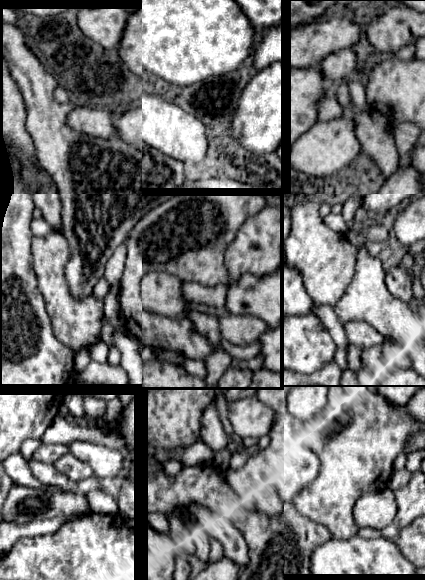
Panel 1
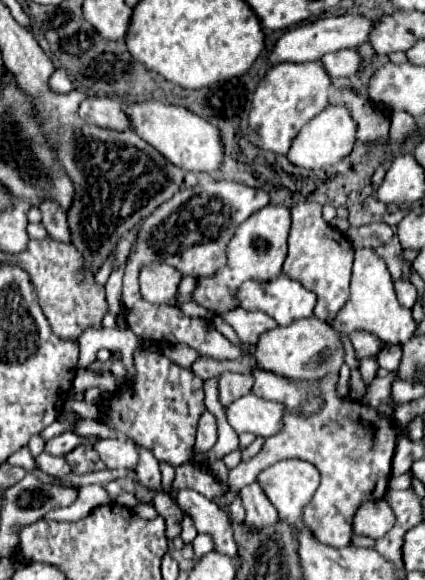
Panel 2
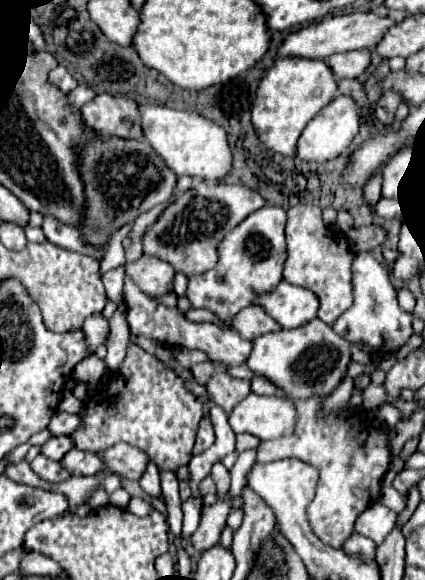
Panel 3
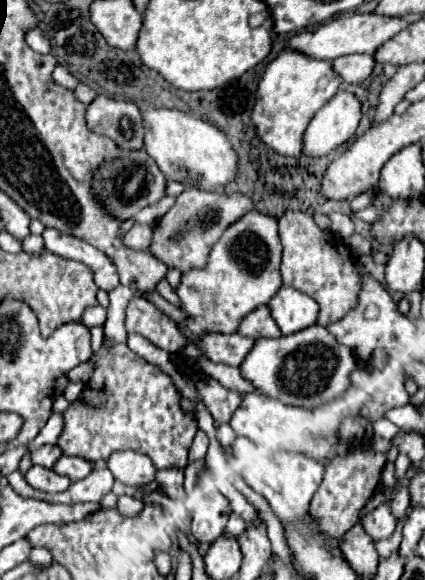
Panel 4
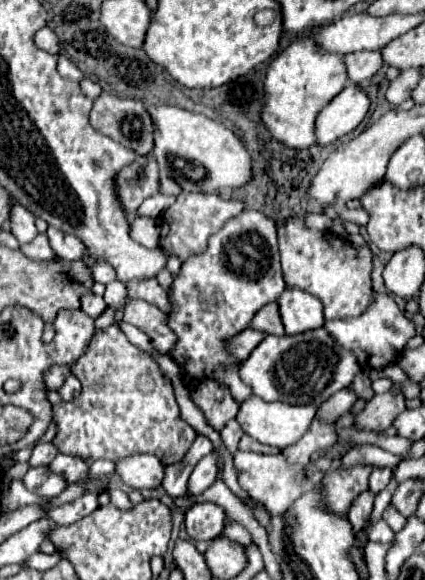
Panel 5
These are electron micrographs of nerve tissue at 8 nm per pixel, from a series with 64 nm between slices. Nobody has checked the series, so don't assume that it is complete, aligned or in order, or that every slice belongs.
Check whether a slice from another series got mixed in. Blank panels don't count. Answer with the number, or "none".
none

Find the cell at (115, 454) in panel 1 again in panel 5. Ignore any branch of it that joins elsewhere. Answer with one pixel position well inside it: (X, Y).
(141, 472)

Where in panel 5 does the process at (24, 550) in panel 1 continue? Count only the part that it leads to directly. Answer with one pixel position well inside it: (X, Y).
(112, 548)

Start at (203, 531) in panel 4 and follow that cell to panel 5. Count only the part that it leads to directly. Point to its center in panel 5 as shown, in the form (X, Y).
(204, 521)

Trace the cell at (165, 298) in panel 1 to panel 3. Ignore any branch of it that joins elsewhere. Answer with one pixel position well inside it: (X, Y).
(154, 277)

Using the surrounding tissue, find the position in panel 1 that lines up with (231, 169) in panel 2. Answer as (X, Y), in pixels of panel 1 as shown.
(225, 165)

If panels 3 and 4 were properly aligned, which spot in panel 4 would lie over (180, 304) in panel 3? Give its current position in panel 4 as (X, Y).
(177, 307)

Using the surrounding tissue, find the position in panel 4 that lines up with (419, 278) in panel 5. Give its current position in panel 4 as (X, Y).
(416, 281)

